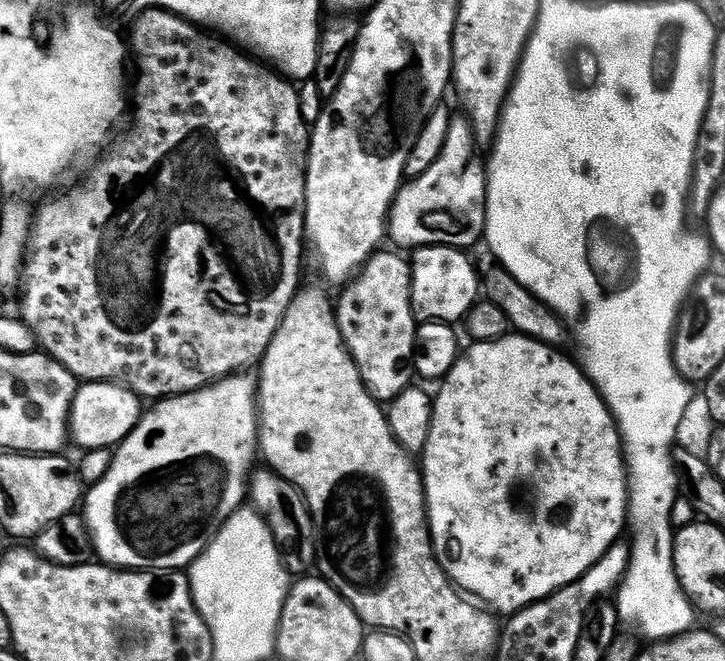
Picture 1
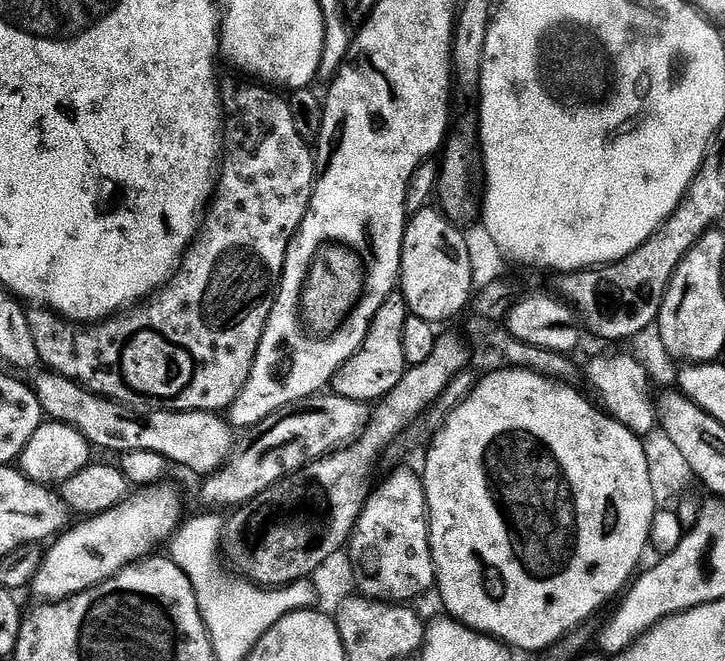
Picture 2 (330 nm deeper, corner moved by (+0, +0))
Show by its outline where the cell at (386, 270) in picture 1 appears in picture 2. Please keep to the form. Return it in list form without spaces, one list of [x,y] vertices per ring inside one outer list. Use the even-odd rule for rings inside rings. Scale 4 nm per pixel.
[[[393,294],[386,298],[382,310],[374,314],[374,322],[362,346],[334,374],[330,388],[335,395],[372,404],[383,400],[394,386],[398,386],[398,382],[402,382],[402,374],[409,367],[406,353],[402,351],[402,330],[406,330],[409,315],[403,295]]]

